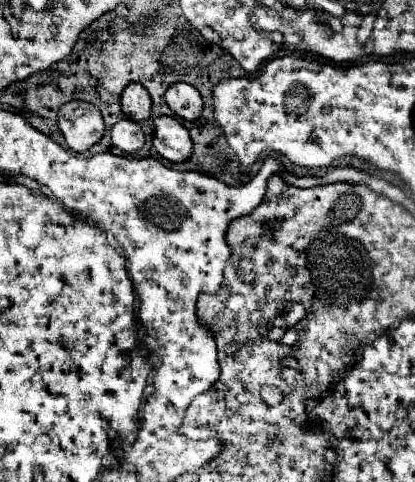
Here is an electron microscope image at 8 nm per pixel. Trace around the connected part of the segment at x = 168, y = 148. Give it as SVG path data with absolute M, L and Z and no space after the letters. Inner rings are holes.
M159 116L153 120L155 136L153 146L161 158L169 162L183 162L191 156L193 144L187 128L171 116Z

